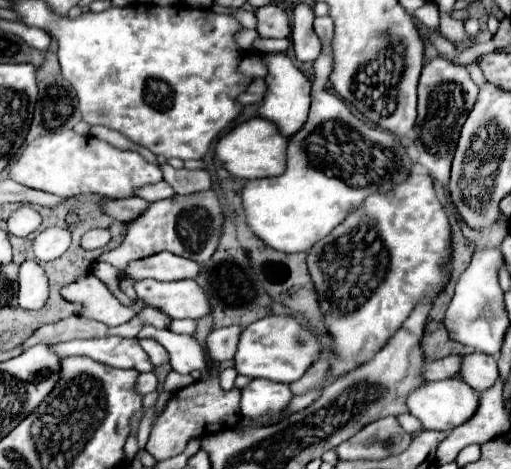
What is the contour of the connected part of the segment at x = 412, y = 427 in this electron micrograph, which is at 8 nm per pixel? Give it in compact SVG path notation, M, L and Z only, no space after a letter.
M402 415L402 417L398 417L400 419L400 425L410 433L410 435L416 435L416 433L420 433L424 427L422 427L422 423L416 419L416 417L412 417L412 415Z

